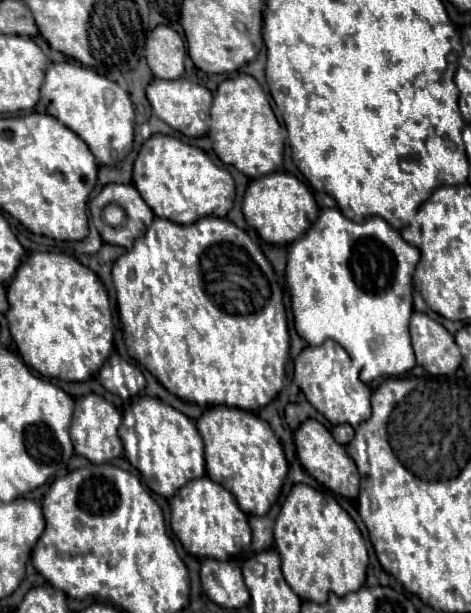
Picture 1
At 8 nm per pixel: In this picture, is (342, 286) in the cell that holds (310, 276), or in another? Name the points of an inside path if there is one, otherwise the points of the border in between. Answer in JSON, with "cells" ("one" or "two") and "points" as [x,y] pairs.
{"cells":"one","points":[[311,275],[329,286]]}

